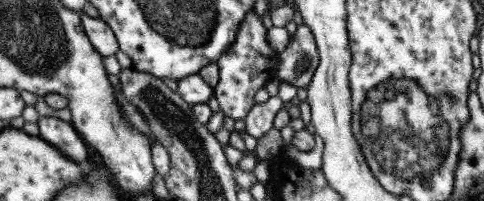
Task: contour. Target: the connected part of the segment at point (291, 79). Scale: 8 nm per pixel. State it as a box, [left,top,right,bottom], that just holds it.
[274,24,318,89]

